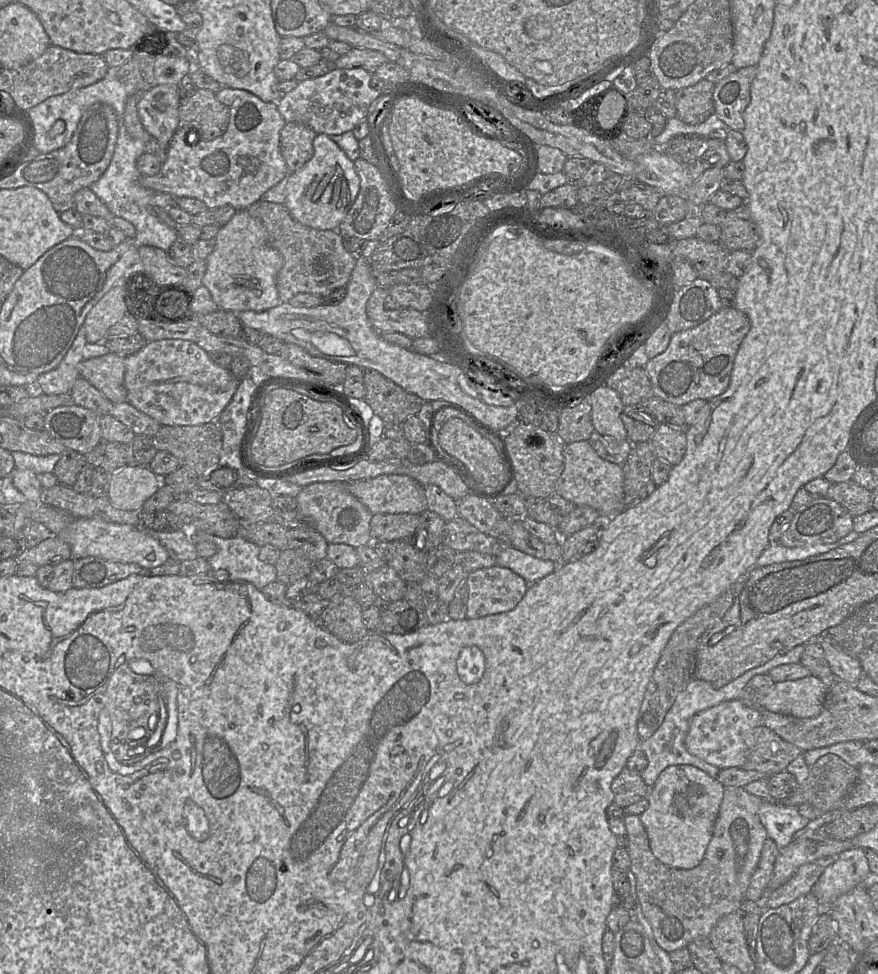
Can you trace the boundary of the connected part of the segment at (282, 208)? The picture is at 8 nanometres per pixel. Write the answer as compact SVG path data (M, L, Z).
M258 200L247 211L263 223L270 245L283 256L283 267L277 274L281 302L288 302L298 293L326 297L336 288L347 285L357 258L346 250L337 229L320 230L303 225L292 217L284 204Z

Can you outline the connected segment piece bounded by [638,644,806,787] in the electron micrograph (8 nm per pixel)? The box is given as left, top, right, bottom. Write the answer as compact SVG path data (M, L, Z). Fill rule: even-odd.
M801 644L794 647L791 651L783 655L777 655L763 665L746 671L743 675L732 680L721 688L714 688L714 686L709 682L693 678L689 682L687 687L678 694L672 707L665 715L662 724L655 731L655 733L646 740L640 740L638 748L645 753L648 760L647 767L640 773L645 784L648 787L652 787L655 784L660 773L665 768L671 765L680 764L695 766L706 772L709 776L716 778L721 769L692 755L688 752L685 746L685 738L689 731L691 719L699 712L716 706L721 702L741 698L744 687L746 686L748 681L755 675L768 673L771 669L782 664L800 663L801 656L805 650L805 646L805 644Z

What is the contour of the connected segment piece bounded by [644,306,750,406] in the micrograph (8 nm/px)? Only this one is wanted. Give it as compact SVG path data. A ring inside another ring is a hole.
M725 306L703 323L671 337L664 352L649 359L645 371L653 394L669 403L683 406L693 400L711 400L729 386L735 356L750 330L748 316L734 306Z

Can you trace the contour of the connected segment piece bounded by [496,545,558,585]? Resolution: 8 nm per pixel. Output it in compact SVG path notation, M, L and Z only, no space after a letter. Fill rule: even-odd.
M504 545L496 555L496 565L507 567L524 578L528 585L554 572L558 564L522 552L511 545Z

